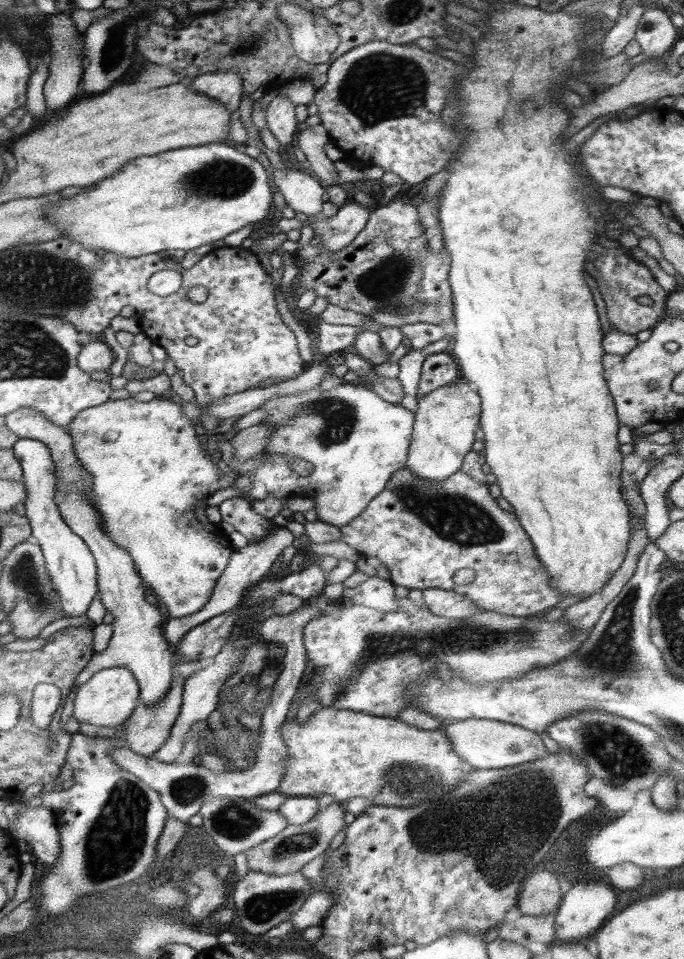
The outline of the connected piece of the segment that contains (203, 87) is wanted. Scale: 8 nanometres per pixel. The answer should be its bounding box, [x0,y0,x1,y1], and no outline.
[190,72,243,112]

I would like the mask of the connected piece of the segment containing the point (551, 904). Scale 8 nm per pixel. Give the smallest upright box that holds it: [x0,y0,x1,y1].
[514,868,563,918]

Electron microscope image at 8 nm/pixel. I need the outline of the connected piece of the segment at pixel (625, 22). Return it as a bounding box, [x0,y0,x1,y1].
[600,1,644,58]

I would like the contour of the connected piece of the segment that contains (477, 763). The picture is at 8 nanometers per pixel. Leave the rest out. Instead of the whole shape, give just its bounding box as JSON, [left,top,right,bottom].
[442,718,548,770]

